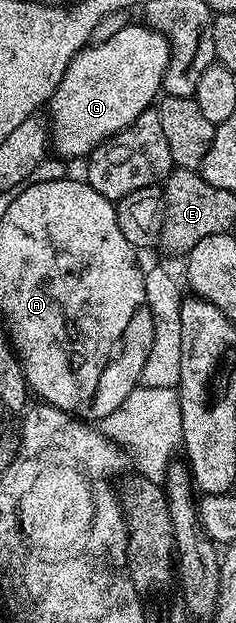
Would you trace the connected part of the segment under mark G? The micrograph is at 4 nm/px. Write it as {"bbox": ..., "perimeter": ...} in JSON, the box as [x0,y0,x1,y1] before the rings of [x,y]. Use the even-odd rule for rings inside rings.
{"bbox":[48,22,169,157],"perimeter":[[[131,22],[108,42],[91,43],[76,53],[48,105],[53,151],[89,157],[105,140],[136,122],[159,99],[169,62],[166,33],[142,22]]]}

